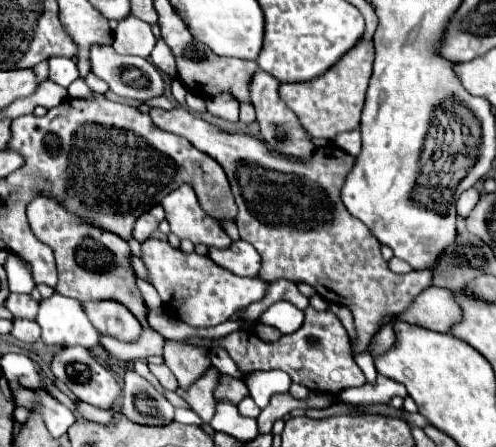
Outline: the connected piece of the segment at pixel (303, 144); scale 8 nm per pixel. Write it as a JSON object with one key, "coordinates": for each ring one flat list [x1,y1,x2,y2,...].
{"coordinates":[[256,71,252,81,250,81,250,101,256,107,256,121,262,131,262,139,266,145,286,157,296,157,296,159,308,159,314,153,314,145,306,135,306,129,298,123,298,117,286,109,286,103,278,95,278,85,280,81,274,81,274,77,266,71]]}

